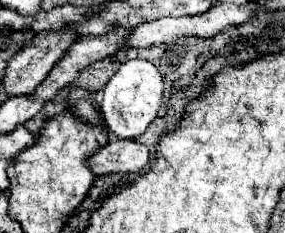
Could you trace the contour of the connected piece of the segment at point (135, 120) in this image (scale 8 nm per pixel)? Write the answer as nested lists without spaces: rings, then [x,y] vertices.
[[[148,60],[124,62],[118,68],[118,72],[108,80],[100,102],[104,122],[110,134],[122,140],[140,136],[148,128],[148,124],[156,118],[158,108],[162,106],[162,94],[164,94],[164,80],[152,62]]]

